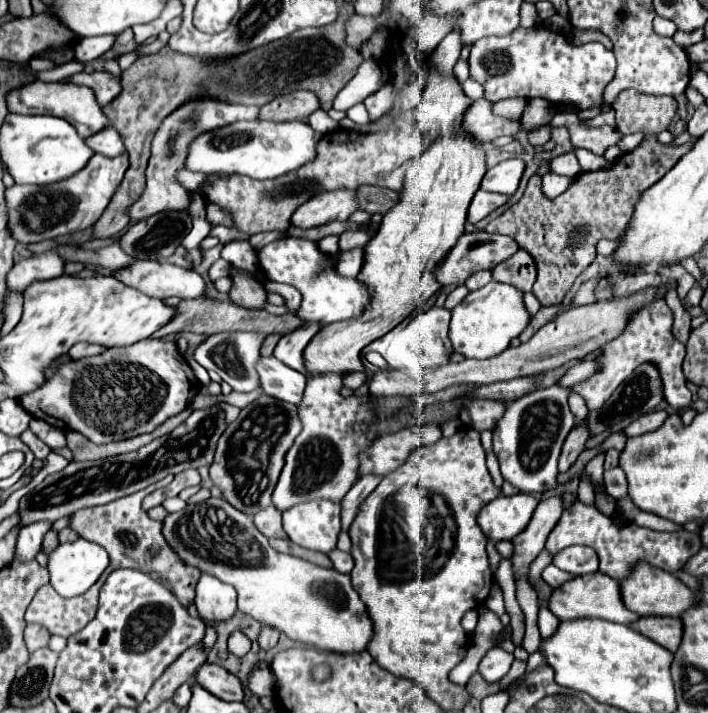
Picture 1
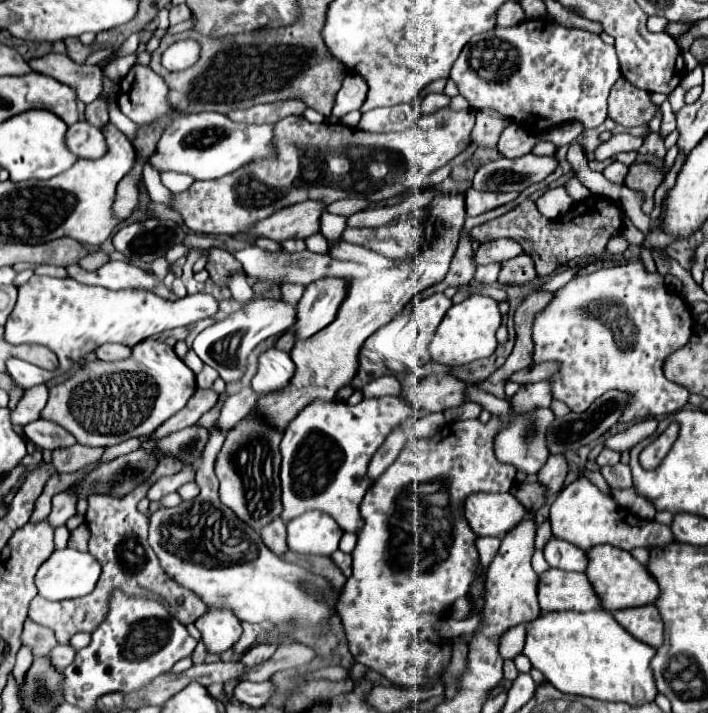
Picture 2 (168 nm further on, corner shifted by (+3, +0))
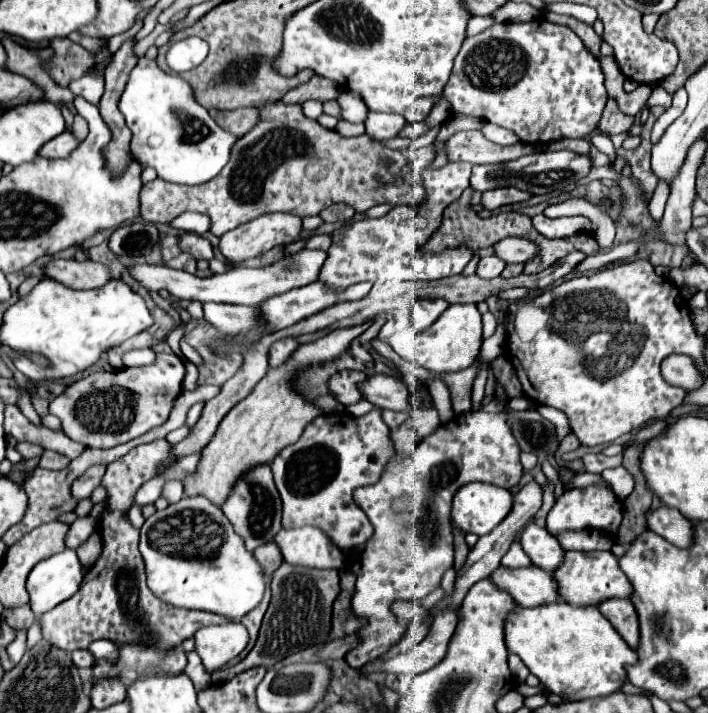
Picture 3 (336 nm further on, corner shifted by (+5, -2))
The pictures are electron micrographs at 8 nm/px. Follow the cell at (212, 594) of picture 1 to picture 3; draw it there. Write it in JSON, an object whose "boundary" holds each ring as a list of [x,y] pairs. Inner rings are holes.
{"boundary":[[[238,621],[210,625],[196,631],[194,643],[196,643],[194,651],[200,655],[204,669],[208,673],[214,673],[246,649],[248,631]]]}

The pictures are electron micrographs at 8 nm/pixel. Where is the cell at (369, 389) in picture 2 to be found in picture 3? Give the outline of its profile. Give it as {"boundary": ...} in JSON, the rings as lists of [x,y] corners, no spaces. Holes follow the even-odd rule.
{"boundary":[[[344,369],[344,371],[338,371],[336,375],[332,375],[328,379],[328,387],[332,391],[332,395],[342,403],[342,405],[352,405],[352,403],[358,403],[362,399],[360,391],[358,391],[358,383],[362,383],[366,379],[366,373],[364,371],[350,371],[350,369]]]}

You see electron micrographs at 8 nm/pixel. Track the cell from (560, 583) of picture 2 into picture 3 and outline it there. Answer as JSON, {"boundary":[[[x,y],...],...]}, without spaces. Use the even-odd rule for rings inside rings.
{"boundary":[[[536,565],[528,567],[498,567],[492,575],[492,583],[506,591],[520,607],[538,607],[544,603],[558,601],[556,583],[550,573]]]}

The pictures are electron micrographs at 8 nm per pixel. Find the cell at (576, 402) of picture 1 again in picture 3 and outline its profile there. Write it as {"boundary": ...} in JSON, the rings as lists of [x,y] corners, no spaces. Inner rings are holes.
{"boundary":[[[538,405],[538,413],[540,413],[544,419],[548,419],[550,423],[554,423],[554,427],[556,427],[556,439],[558,439],[558,441],[564,439],[564,437],[570,433],[568,419],[566,419],[566,415],[564,415],[562,411],[558,411],[558,409],[554,409],[554,407]]]}

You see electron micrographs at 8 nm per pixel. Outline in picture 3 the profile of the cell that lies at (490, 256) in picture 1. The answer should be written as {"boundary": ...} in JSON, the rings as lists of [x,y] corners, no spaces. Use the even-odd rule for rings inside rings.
{"boundary":[[[508,237],[494,245],[496,255],[506,263],[526,263],[540,253],[540,247],[524,237]]]}

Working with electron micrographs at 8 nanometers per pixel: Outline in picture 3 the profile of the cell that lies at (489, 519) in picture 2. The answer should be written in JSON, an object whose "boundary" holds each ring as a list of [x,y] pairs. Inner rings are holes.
{"boundary":[[[466,483],[452,499],[452,521],[464,533],[490,533],[512,509],[512,493],[492,483]]]}

